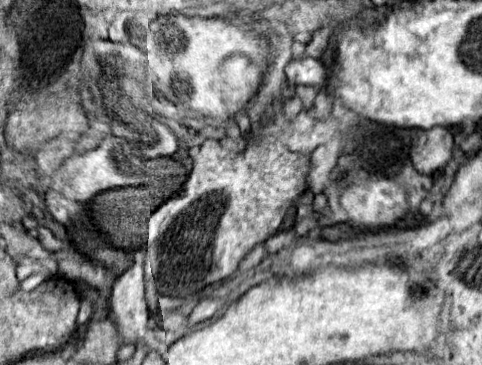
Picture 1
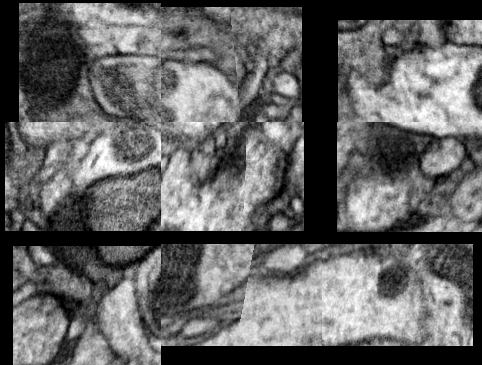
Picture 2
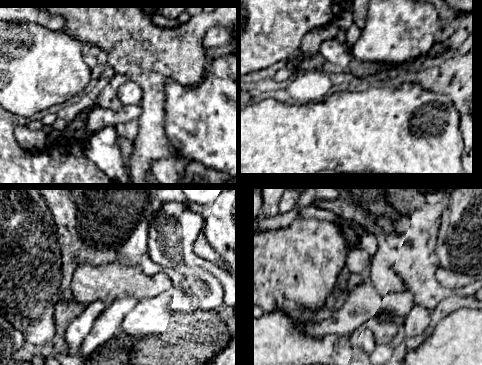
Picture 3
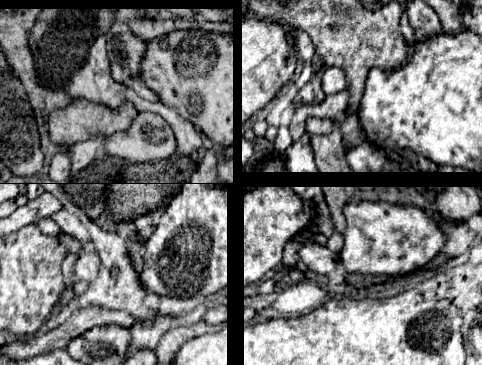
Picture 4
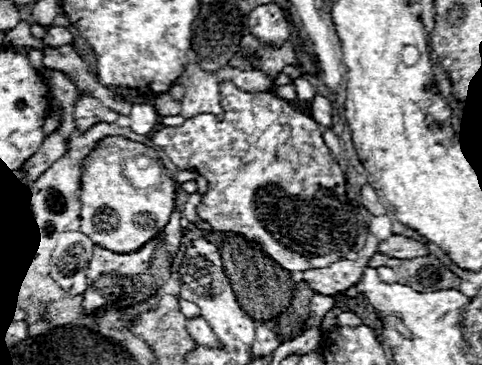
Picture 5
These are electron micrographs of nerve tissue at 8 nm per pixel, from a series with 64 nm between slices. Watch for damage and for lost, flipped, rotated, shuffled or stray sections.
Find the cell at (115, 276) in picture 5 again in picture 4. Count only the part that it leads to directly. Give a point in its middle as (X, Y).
(125, 51)

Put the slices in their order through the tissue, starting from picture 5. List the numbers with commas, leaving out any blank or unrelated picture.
5, 1, 2, 3, 4

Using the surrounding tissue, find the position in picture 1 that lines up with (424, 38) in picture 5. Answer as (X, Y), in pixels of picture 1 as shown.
(351, 356)

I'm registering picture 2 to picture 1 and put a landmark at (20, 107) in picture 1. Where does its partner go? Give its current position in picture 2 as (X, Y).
(43, 117)

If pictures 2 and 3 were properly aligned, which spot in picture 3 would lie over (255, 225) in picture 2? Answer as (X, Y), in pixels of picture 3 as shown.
(310, 46)

